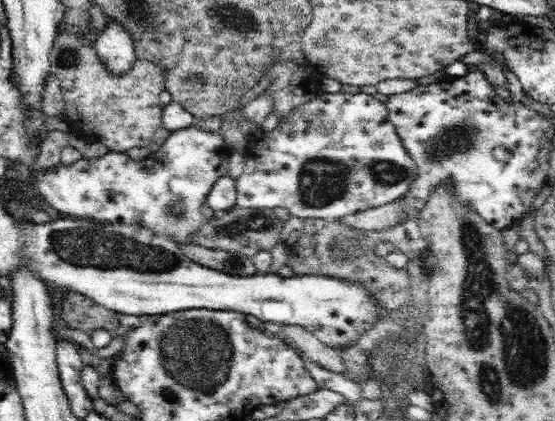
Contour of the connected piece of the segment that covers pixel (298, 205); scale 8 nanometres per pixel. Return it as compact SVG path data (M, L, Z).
M323 92L317 99L293 109L271 132L257 129L251 138L243 173L235 179L235 207L285 207L291 216L301 219L341 220L353 213L399 200L417 177L417 165L388 118L388 107L363 92Z

